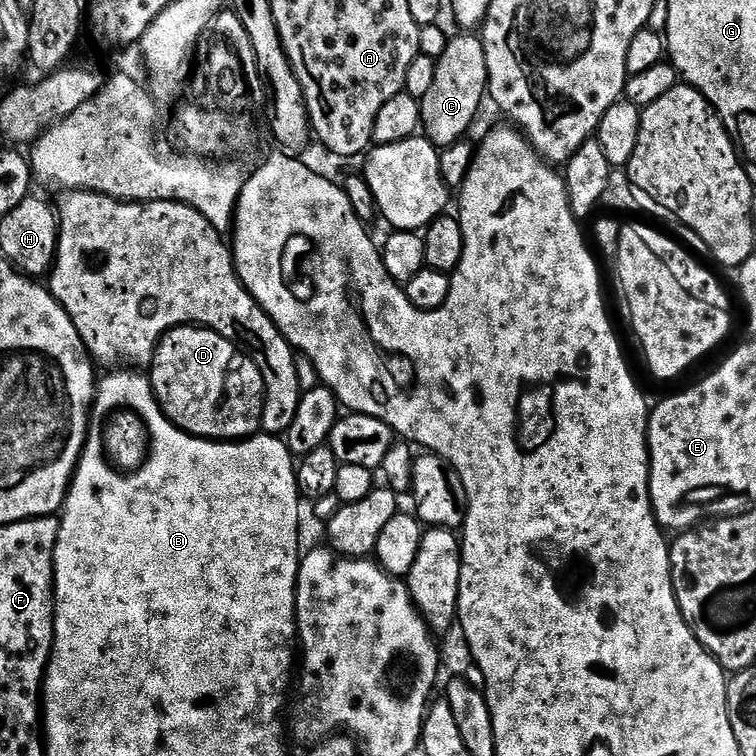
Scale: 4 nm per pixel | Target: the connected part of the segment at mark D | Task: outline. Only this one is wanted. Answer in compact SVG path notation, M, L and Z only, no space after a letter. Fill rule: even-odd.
M184 325L182 327L172 328L168 331L160 340L160 343L157 344L155 358L150 365L150 379L152 381L153 392L165 416L168 417L177 428L190 433L192 436L217 442L235 442L237 440L249 439L257 435L263 427L264 399L266 397L265 380L262 378L261 371L256 361L246 352L236 347L235 344L229 342L228 339L222 338L220 334L212 329L202 328L199 325Z

